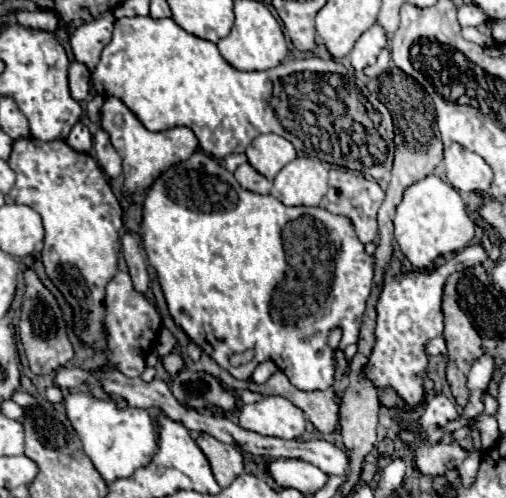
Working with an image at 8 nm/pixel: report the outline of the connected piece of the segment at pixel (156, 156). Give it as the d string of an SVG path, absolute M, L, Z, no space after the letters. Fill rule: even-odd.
M118 98L104 100L100 126L102 126L102 130L108 132L110 142L114 144L116 152L122 156L122 174L124 174L122 194L124 196L146 192L162 172L188 160L198 150L198 140L188 128L178 126L178 128L170 128L164 132L150 132L128 110L128 106L122 104L122 100L118 100Z

